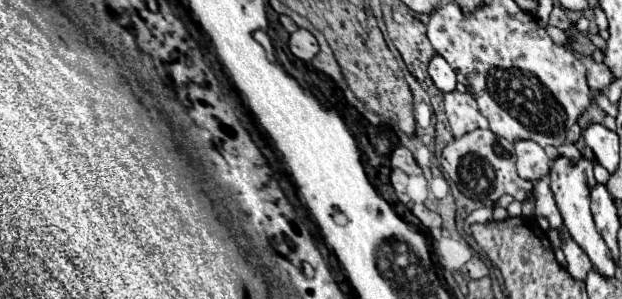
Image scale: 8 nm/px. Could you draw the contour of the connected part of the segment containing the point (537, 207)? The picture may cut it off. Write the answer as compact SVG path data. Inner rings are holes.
M546 177L540 179L540 181L536 181L532 195L534 195L534 213L532 213L532 217L534 219L546 217L552 229L564 227L562 225L562 217L558 213L558 207L554 203L554 197L552 197L552 191L548 187L548 179Z

